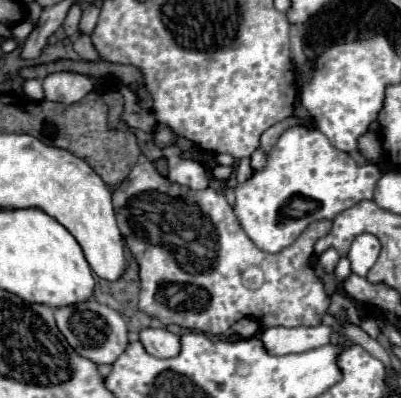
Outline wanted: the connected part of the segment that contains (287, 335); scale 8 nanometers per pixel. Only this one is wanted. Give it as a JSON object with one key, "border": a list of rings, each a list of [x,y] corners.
{"border":[[[298,326],[298,328],[266,328],[260,334],[264,348],[270,354],[284,356],[284,354],[298,354],[312,348],[320,348],[330,342],[332,328],[330,326]]]}

